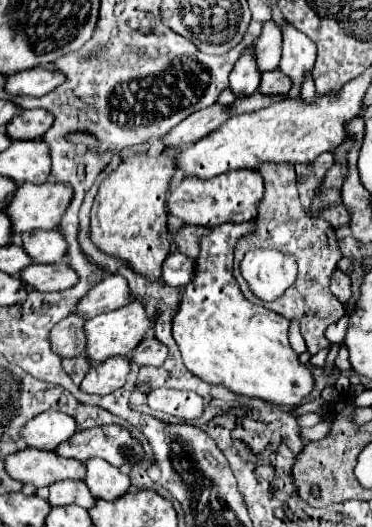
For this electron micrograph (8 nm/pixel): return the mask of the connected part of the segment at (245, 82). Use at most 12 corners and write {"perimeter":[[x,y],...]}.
{"perimeter":[[247,49],[229,75],[235,97],[257,91],[261,73]]}

